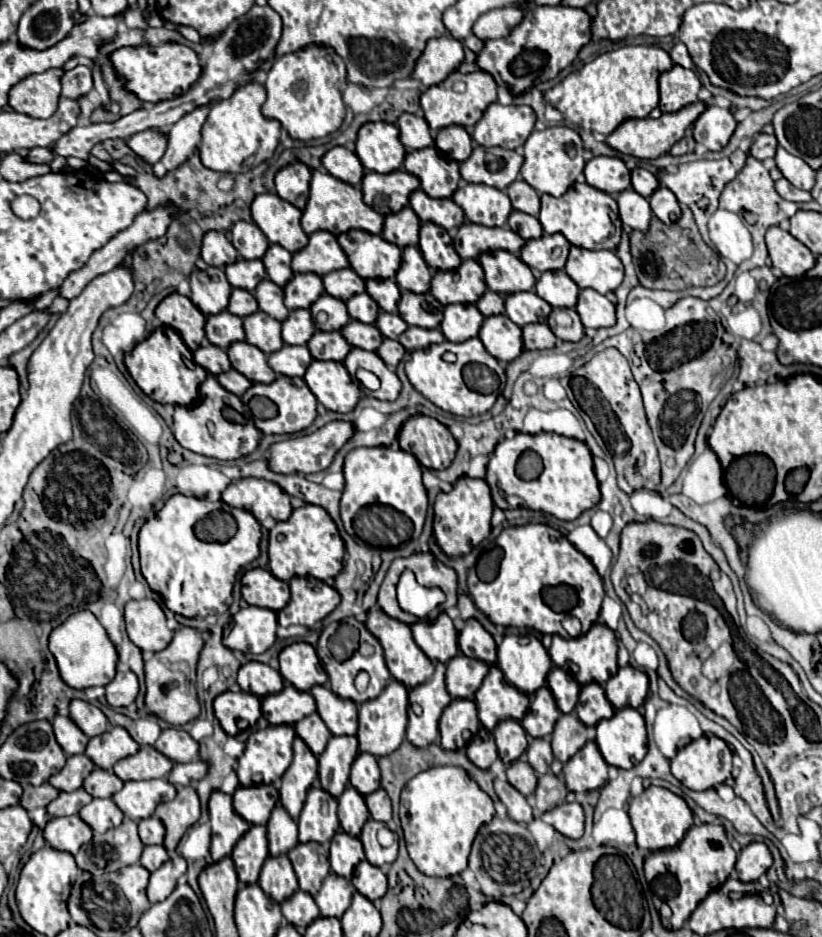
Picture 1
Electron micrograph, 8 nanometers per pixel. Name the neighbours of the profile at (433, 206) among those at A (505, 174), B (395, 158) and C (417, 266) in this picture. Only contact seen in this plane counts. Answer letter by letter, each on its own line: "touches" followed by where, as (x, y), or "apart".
A: apart
B: apart
C: apart

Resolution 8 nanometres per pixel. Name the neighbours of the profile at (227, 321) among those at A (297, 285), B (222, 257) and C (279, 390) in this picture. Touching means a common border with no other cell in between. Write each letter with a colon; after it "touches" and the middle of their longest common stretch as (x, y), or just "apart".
A: apart
B: apart
C: apart

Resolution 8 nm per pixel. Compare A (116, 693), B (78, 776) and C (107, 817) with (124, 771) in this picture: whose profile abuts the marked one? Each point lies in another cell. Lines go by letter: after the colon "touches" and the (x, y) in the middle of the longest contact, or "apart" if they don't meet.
A: apart
B: apart
C: apart

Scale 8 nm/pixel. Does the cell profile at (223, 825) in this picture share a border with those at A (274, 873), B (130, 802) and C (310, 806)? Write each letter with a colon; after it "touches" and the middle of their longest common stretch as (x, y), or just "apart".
A: apart
B: apart
C: apart

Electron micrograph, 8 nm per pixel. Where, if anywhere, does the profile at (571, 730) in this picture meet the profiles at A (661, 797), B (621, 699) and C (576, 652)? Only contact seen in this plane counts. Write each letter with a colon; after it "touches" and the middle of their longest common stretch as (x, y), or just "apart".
A: apart
B: apart
C: apart

